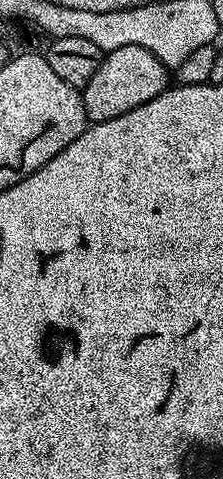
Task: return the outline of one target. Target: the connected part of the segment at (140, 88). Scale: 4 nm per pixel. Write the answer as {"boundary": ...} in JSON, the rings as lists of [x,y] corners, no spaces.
{"boundary":[[[121,46],[121,50],[104,55],[96,74],[81,89],[81,95],[88,121],[100,124],[109,122],[109,118],[121,118],[121,114],[129,114],[129,110],[137,110],[137,106],[145,106],[145,102],[157,98],[157,94],[164,92],[167,87],[169,69],[153,58],[149,50],[141,46]]]}

